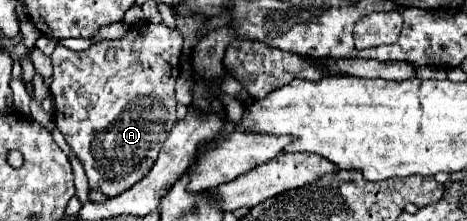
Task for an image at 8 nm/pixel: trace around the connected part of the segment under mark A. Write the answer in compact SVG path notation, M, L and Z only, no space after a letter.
M150 21L134 23L122 39L104 39L84 51L72 51L58 45L50 55L54 67L54 81L50 85L54 97L54 123L84 165L92 191L100 191L108 197L120 195L130 189L130 185L142 181L156 163L158 151L176 123L174 83L180 75L180 55L180 31Z

